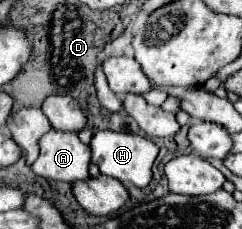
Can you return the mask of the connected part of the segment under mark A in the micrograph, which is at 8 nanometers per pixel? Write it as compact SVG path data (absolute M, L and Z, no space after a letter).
M51 129L39 141L41 153L31 165L33 173L51 181L85 181L89 179L91 147L81 143L75 133Z

